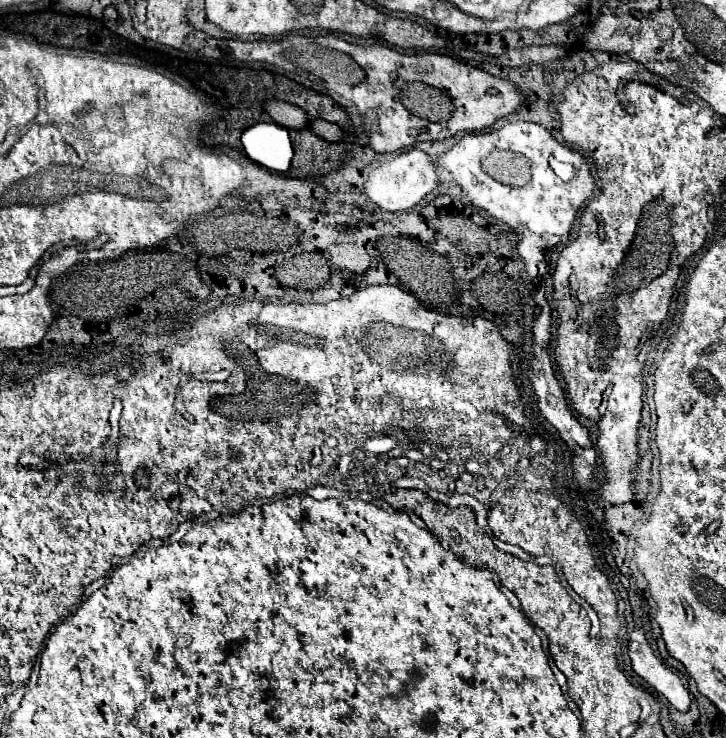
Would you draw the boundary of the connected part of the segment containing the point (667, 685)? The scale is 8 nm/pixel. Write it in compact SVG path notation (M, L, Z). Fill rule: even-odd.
M630 589L630 601L636 603L636 631L630 635L628 643L628 655L632 659L632 669L648 681L658 693L662 693L678 711L686 711L690 707L690 695L682 687L682 681L668 669L664 663L654 655L652 647L648 645L642 629L642 619L640 619L640 597L636 595L634 589Z

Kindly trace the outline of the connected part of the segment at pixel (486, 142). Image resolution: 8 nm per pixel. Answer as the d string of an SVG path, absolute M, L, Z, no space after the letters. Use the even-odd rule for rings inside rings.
M508 123L492 133L468 133L442 155L436 165L454 175L454 181L476 207L482 207L520 233L518 251L534 283L548 271L548 249L552 248L549 246L550 233L551 236L568 237L578 209L596 189L584 155L560 145L552 133L538 123ZM504 185L514 191L504 191ZM544 235L547 249L542 239Z

